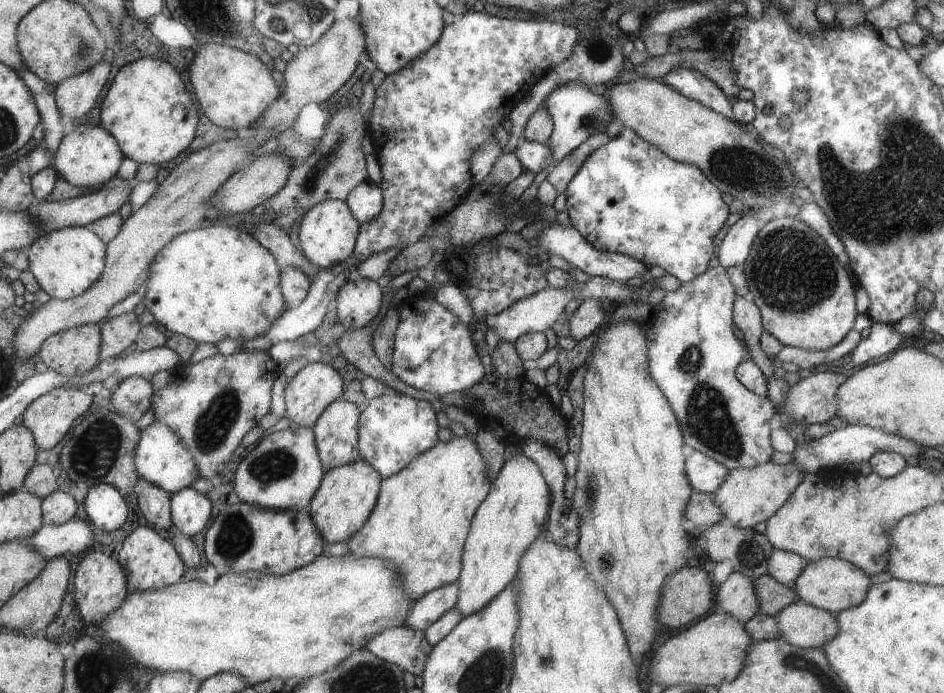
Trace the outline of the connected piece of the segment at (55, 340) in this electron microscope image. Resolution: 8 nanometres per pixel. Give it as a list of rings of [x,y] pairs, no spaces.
[[[85,323],[52,334],[44,340],[38,358],[47,368],[73,378],[91,372],[102,361],[101,351],[101,324]]]

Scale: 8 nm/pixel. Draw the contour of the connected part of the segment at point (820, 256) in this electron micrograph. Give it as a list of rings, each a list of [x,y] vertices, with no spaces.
[[[779,214],[764,223],[754,238],[741,267],[748,286],[748,294],[745,297],[760,309],[764,331],[782,345],[795,346],[803,350],[818,351],[835,346],[854,325],[855,298],[849,276],[833,256],[832,250],[827,248],[827,244],[819,238],[819,234],[815,234],[809,228],[809,225],[794,217]]]

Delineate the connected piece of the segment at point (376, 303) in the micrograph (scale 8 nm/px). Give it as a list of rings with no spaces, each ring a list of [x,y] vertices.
[[[355,275],[337,292],[334,306],[339,322],[348,329],[360,329],[371,324],[383,302],[382,286],[376,280]]]

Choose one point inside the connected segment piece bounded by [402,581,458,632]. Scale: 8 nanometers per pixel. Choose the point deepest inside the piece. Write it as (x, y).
(428, 607)

